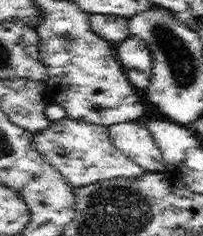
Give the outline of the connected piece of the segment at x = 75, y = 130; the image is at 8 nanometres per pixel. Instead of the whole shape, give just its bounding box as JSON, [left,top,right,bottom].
[34,119,147,187]

